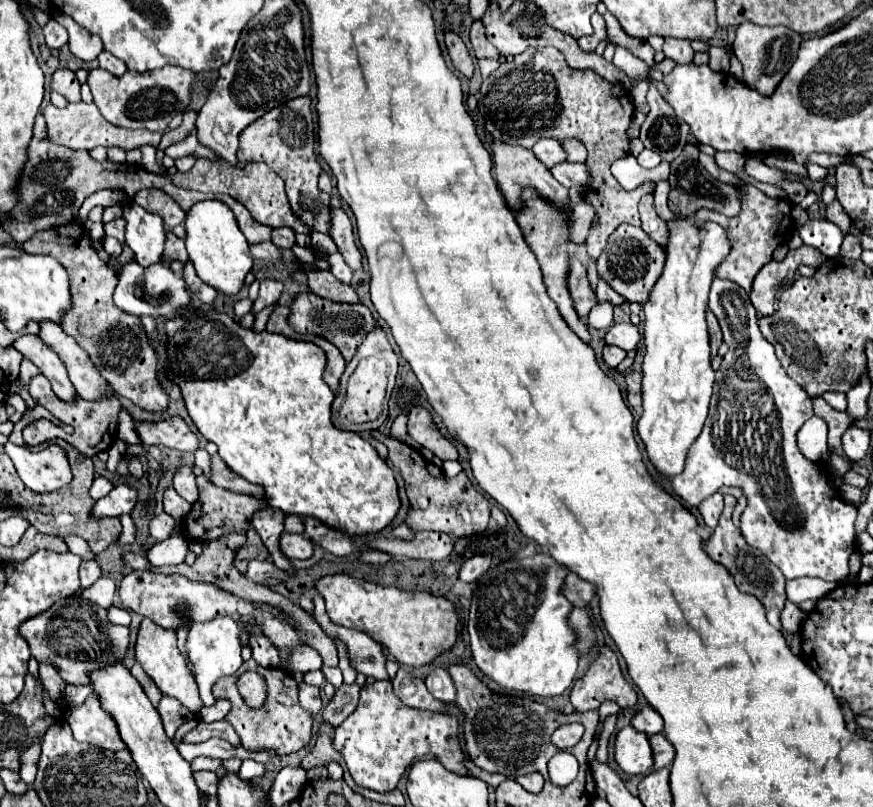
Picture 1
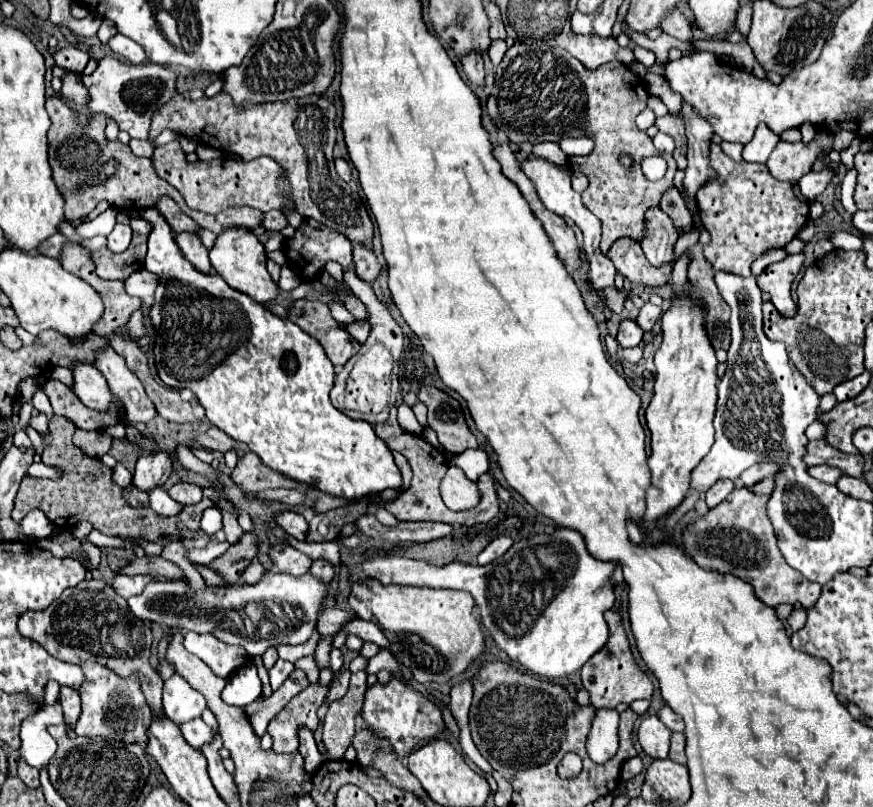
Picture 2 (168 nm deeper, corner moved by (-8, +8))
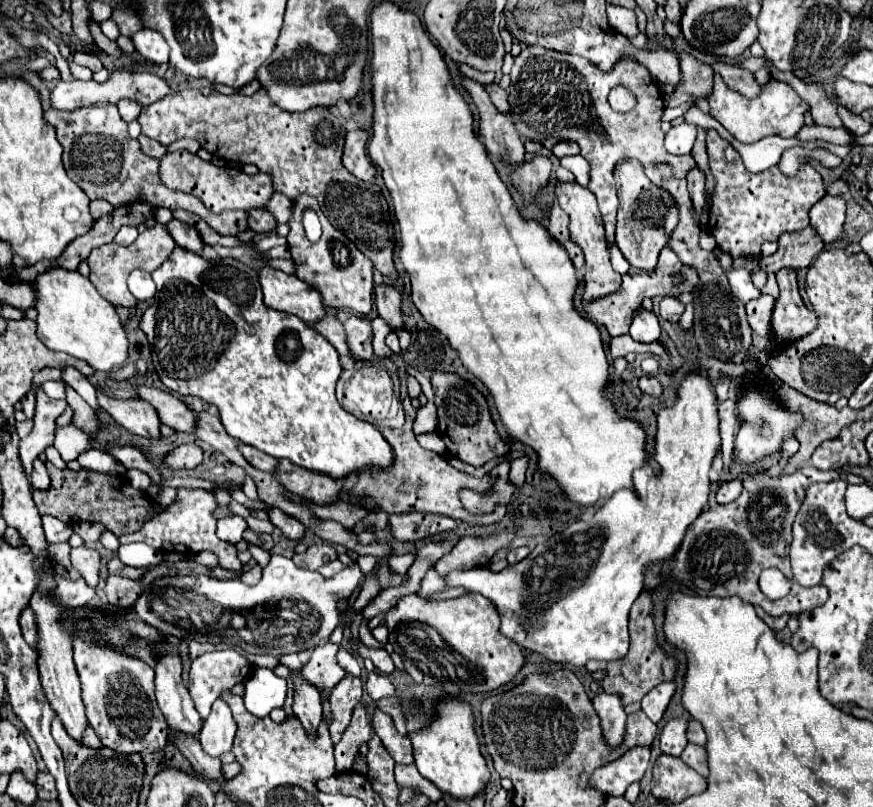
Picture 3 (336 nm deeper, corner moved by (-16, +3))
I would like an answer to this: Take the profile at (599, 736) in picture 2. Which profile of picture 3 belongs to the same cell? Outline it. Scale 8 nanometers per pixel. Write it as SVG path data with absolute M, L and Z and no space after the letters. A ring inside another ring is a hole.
M598 692L592 702L594 702L594 710L600 718L604 742L610 748L622 746L624 734L626 734L626 712L620 706L620 698L616 694Z

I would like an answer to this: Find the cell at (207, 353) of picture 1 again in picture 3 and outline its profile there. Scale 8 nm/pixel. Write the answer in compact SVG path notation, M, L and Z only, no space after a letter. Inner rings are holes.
M174 248L172 254L162 262L162 266L156 272L152 272L152 278L158 286L158 292L154 296L154 304L144 312L140 328L146 332L148 342L152 344L152 362L154 362L154 368L156 368L158 376L160 376L160 380L166 388L170 388L172 392L178 392L182 396L188 396L188 394L200 396L202 400L214 404L220 412L222 426L228 430L228 434L232 434L232 438L236 438L244 444L250 444L250 446L258 448L260 452L266 452L270 456L288 458L292 464L302 466L306 470L312 470L312 472L318 472L318 474L328 474L330 478L338 480L338 478L346 478L350 474L360 474L360 472L366 472L366 470L370 470L370 472L386 470L386 468L392 466L394 454L392 454L390 444L380 434L380 430L376 426L372 426L370 422L362 422L362 420L354 418L352 414L348 414L338 404L338 400L334 396L334 388L336 388L336 382L338 382L340 372L342 372L336 348L324 336L320 336L314 328L310 328L306 322L302 322L300 318L294 318L286 312L278 312L278 310L264 306L258 276L248 264L244 264L240 260L232 260L232 258L220 258L220 260L214 260L214 264L212 264L210 260L204 260L202 256L186 252L184 248ZM208 272L214 272L214 278L208 278Z

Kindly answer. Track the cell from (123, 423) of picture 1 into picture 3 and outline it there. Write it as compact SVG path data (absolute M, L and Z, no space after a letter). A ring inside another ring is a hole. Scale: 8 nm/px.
M140 384L136 386L138 390L138 396L146 402L150 402L156 412L158 412L158 418L162 424L174 428L174 430L182 430L182 432L192 432L194 428L194 416L188 408L188 404L184 404L176 394L172 392L164 392L164 390L158 390L154 386L146 386L146 384Z

